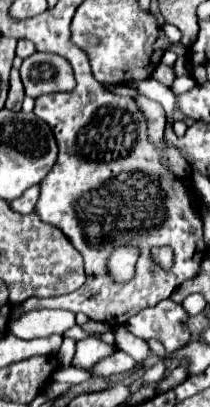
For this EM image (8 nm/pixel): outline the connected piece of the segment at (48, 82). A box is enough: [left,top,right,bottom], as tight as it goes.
[21,52,75,98]

